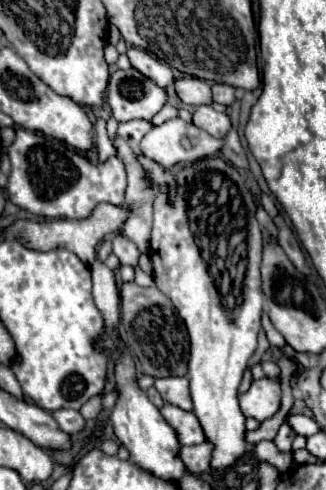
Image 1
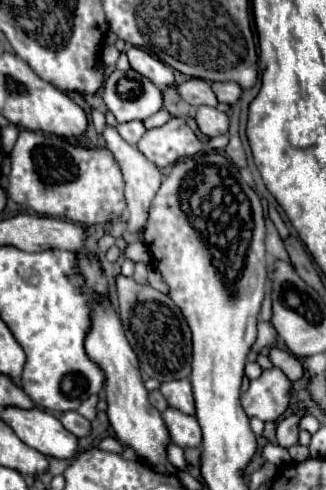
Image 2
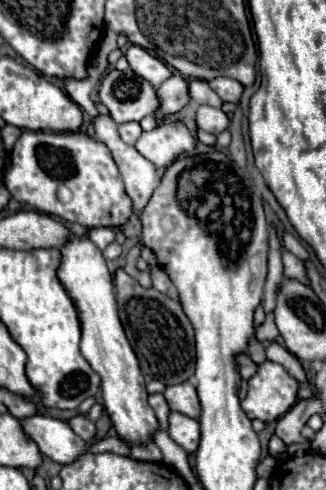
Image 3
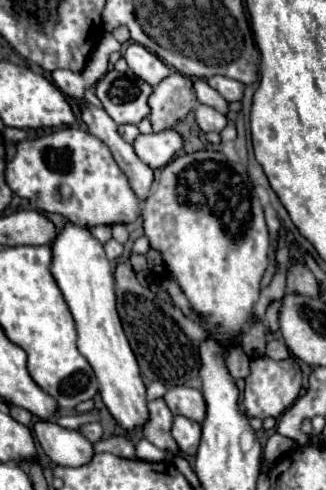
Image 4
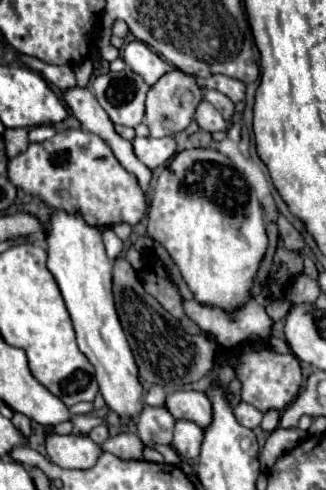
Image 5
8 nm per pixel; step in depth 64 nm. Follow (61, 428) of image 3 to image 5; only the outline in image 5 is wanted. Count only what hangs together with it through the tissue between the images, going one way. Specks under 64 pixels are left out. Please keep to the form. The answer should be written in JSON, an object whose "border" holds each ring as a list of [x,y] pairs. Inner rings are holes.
{"border":[[[54,430],[46,434],[44,444],[50,460],[60,468],[86,470],[92,468],[92,464],[96,464],[98,456],[102,454],[100,446],[92,442],[88,436],[76,436],[76,434],[60,436]]]}

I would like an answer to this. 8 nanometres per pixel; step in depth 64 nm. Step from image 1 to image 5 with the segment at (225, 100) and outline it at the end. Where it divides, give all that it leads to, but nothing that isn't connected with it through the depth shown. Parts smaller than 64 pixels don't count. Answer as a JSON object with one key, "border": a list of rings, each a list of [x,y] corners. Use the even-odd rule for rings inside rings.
{"border":[[[216,74],[216,76],[210,76],[210,78],[200,78],[198,82],[204,84],[206,88],[212,88],[212,90],[218,90],[218,92],[226,94],[232,102],[244,100],[244,84],[240,80],[232,80],[228,76]]]}

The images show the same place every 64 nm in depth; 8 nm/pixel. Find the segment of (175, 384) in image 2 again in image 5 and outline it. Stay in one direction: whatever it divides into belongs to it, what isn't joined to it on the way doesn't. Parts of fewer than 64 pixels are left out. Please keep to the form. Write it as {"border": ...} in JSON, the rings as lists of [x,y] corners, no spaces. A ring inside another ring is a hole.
{"border":[[[176,390],[166,396],[166,408],[176,420],[192,420],[200,428],[206,428],[212,420],[212,406],[204,392]]]}

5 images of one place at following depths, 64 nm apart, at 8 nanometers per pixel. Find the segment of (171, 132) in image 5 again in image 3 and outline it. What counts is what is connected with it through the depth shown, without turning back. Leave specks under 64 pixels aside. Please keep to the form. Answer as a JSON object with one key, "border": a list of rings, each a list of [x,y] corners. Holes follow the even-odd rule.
{"border":[[[174,74],[172,78],[168,78],[160,88],[158,88],[158,96],[160,96],[160,110],[156,112],[156,116],[166,118],[172,112],[182,110],[190,100],[188,100],[188,84],[180,74]]]}

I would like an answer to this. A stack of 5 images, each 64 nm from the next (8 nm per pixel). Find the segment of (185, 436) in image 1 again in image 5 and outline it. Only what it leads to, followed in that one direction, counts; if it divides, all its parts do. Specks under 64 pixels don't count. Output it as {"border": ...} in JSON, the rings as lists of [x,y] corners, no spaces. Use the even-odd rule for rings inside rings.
{"border":[[[176,420],[174,426],[174,450],[184,458],[198,458],[204,430],[190,420]]]}

